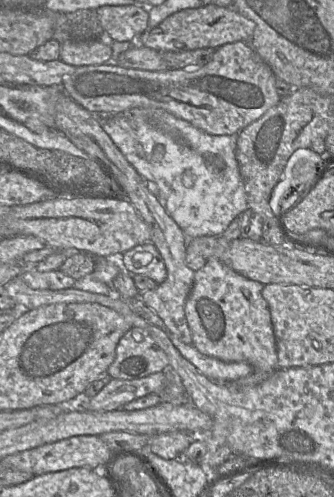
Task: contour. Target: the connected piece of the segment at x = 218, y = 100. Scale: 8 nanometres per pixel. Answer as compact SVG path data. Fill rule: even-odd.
M239 41L221 46L207 64L192 69L147 71L123 68L116 63L79 66L64 76L62 87L74 101L96 115L119 114L136 107L159 108L208 134L231 135L241 132L279 103L281 97L275 82L276 76L271 68L250 45Z

